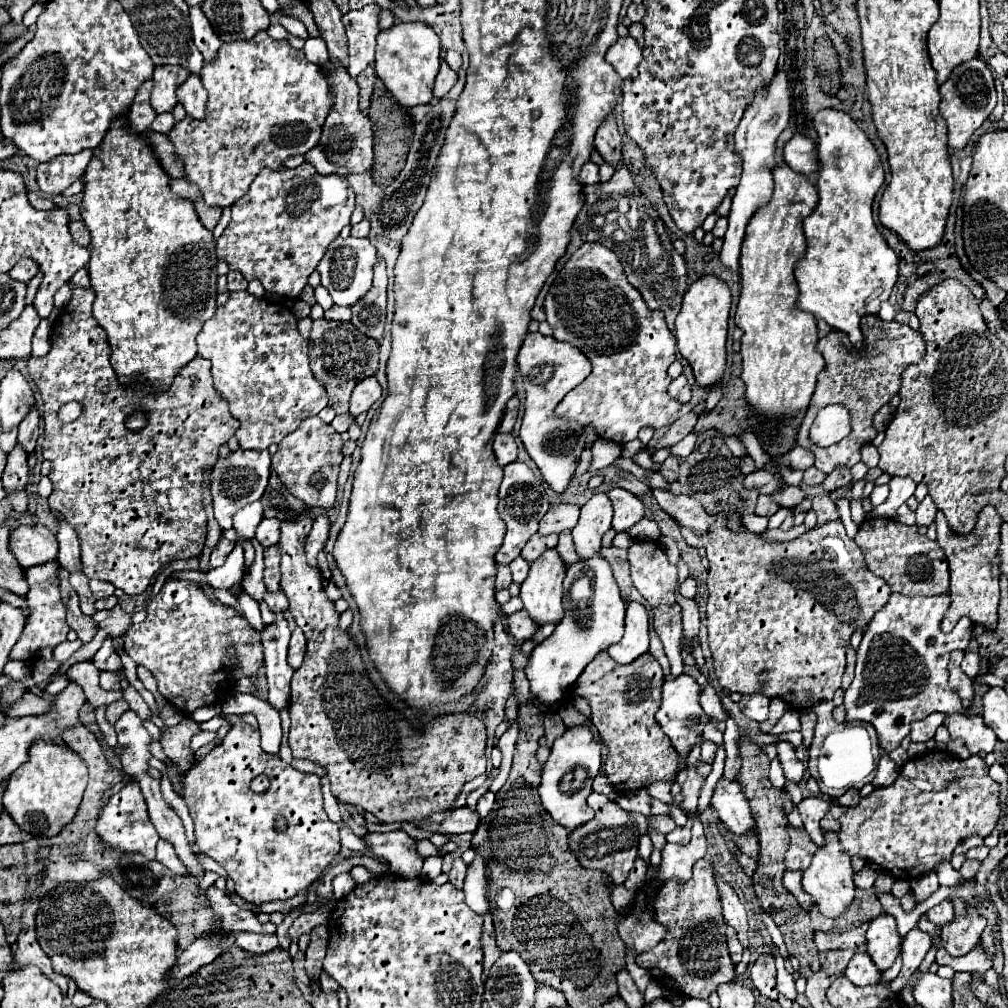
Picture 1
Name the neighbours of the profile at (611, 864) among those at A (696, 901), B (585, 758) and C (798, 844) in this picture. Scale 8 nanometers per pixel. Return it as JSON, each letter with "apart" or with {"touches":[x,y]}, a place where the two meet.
{"A":"apart","B":{"touches":[590,808]},"C":"apart"}

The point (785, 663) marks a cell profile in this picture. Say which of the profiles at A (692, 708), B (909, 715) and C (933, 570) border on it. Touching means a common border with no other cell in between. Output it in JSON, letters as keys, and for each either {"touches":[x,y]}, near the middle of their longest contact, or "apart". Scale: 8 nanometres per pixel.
{"A":"apart","B":{"touches":[877,610]},"C":{"touches":[869,568]}}

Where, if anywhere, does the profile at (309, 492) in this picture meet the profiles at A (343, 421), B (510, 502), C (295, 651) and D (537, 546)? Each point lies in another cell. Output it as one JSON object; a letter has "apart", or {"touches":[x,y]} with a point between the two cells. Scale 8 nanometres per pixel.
{"A":{"touches":[335,429]},"B":"apart","C":"apart","D":"apart"}

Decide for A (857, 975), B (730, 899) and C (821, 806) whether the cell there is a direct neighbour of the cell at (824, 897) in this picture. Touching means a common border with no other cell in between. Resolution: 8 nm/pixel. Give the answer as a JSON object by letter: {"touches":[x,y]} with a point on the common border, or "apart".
{"A":"apart","B":"apart","C":{"touches":[824,839]}}

